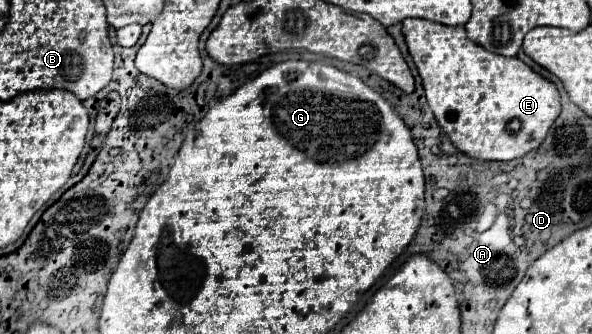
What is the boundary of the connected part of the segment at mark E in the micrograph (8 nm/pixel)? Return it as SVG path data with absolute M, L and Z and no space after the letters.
M404 19L402 33L422 77L428 105L456 149L468 157L486 161L510 161L538 149L548 129L560 115L560 93L552 81L532 71L518 57L504 57L474 43L466 37L464 27L448 27L426 19Z

